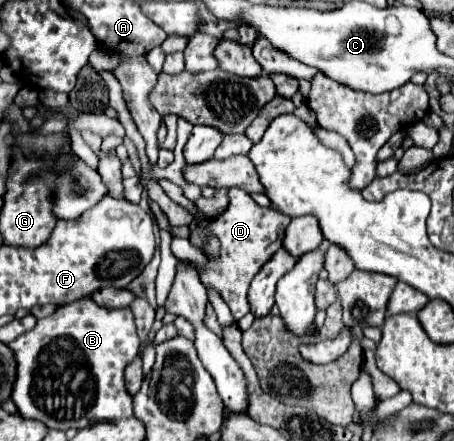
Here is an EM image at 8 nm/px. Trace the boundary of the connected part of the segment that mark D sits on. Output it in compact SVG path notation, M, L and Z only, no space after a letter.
M232 187L228 195L232 195L228 209L210 221L210 231L220 239L220 259L210 259L206 271L200 271L200 281L206 287L214 287L228 303L234 319L240 321L250 311L250 281L262 269L262 265L282 247L284 229L290 223L290 217L284 217L284 213L276 213L276 209L272 207L256 205L256 201L238 187Z

